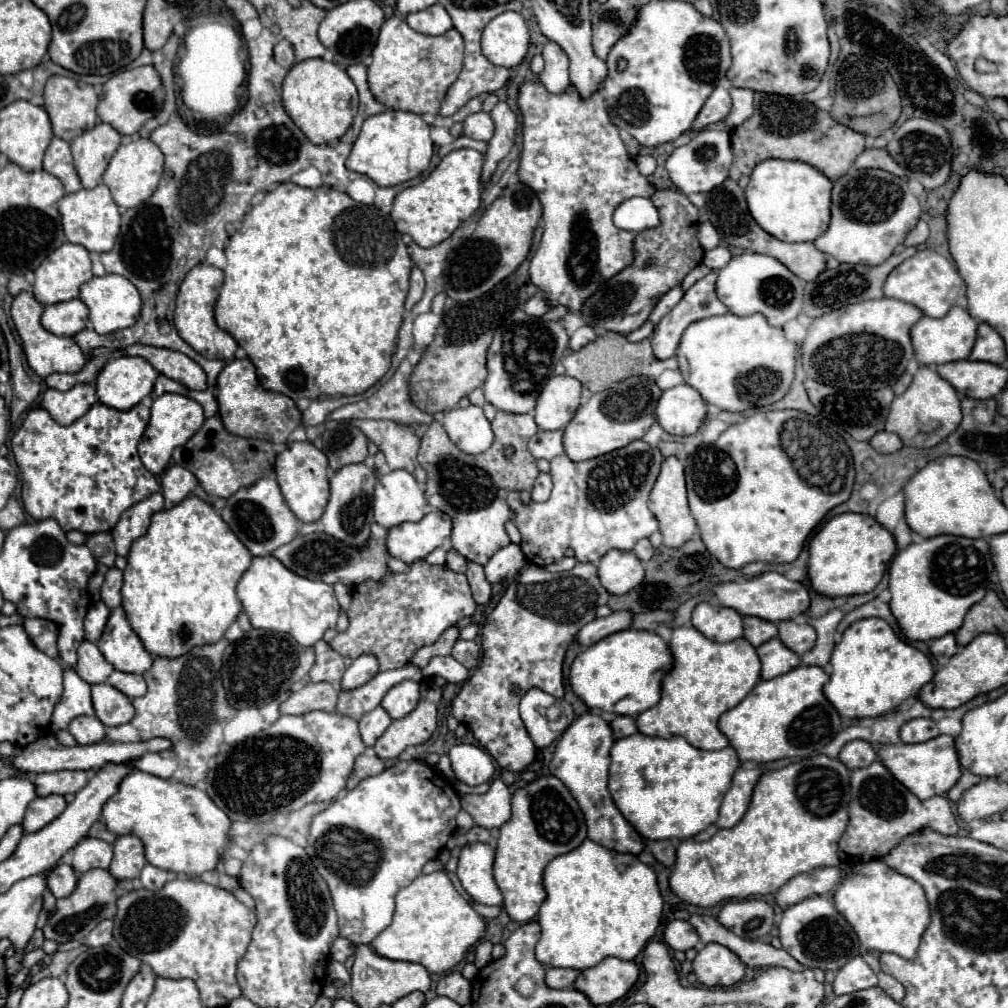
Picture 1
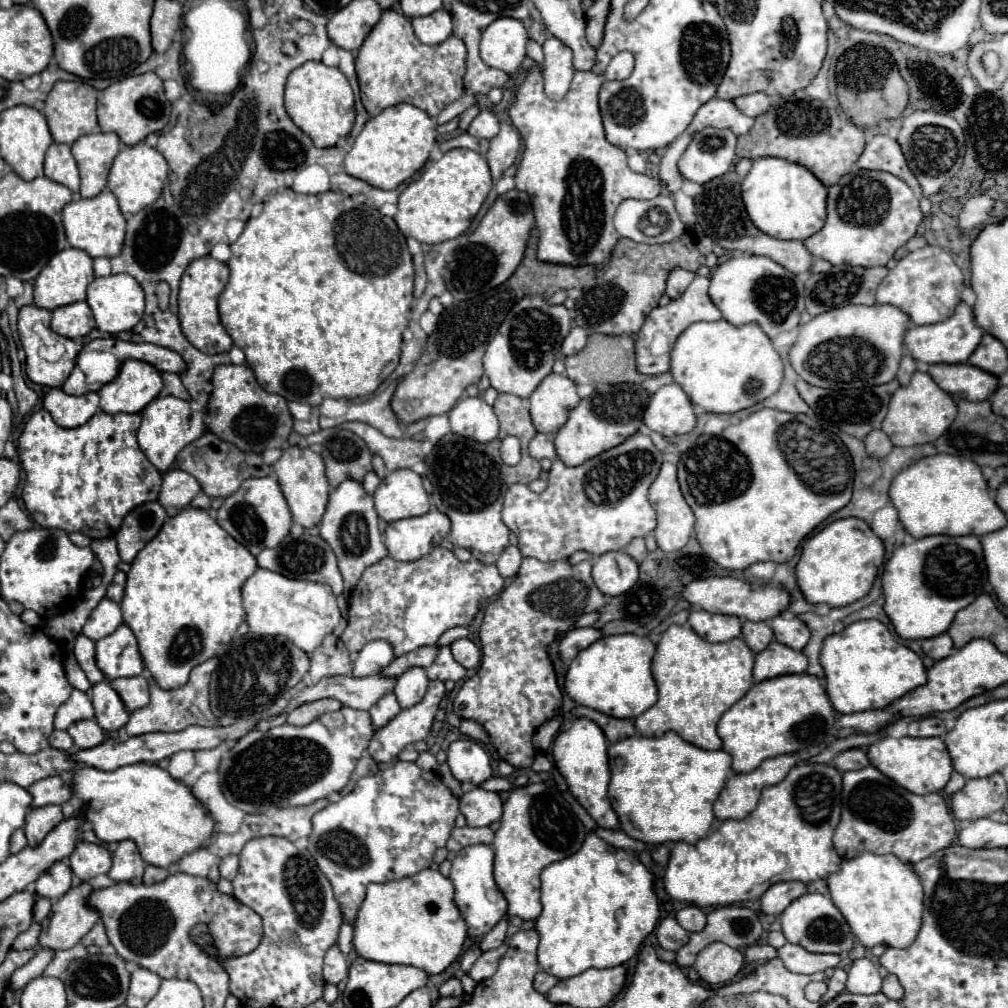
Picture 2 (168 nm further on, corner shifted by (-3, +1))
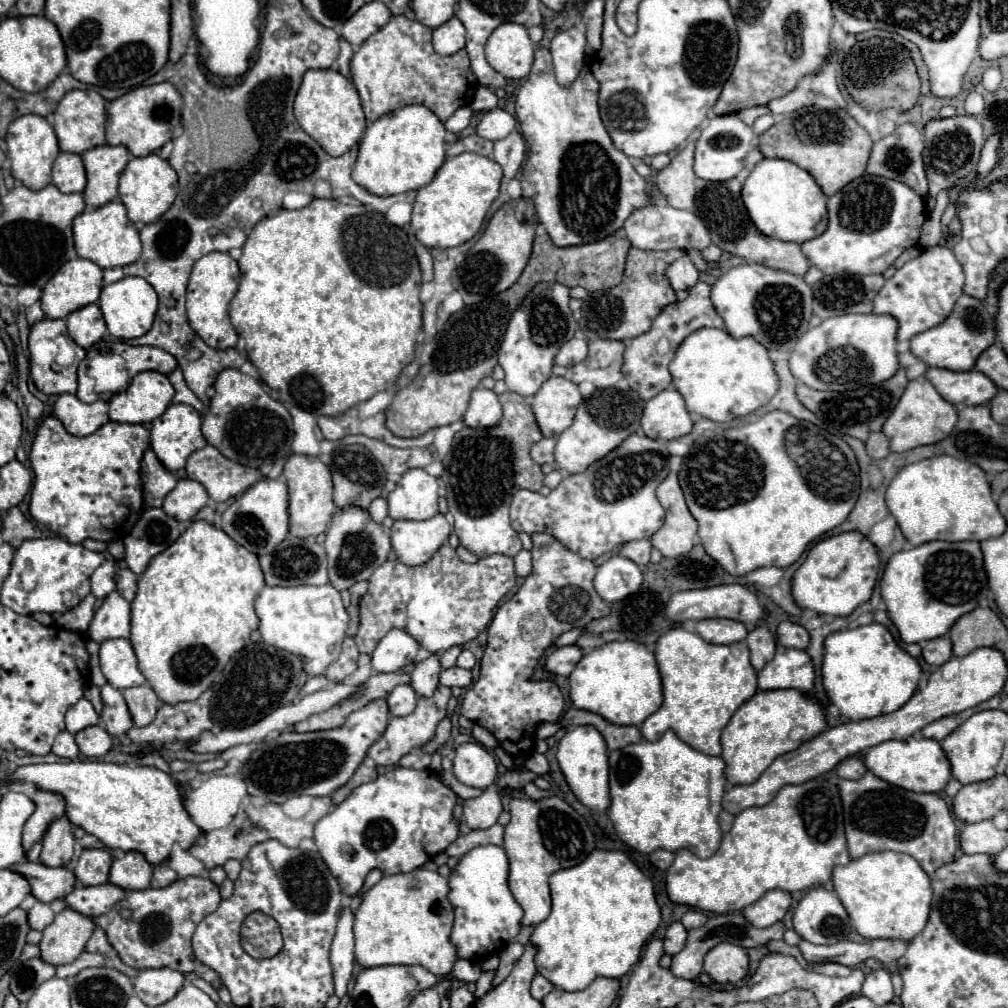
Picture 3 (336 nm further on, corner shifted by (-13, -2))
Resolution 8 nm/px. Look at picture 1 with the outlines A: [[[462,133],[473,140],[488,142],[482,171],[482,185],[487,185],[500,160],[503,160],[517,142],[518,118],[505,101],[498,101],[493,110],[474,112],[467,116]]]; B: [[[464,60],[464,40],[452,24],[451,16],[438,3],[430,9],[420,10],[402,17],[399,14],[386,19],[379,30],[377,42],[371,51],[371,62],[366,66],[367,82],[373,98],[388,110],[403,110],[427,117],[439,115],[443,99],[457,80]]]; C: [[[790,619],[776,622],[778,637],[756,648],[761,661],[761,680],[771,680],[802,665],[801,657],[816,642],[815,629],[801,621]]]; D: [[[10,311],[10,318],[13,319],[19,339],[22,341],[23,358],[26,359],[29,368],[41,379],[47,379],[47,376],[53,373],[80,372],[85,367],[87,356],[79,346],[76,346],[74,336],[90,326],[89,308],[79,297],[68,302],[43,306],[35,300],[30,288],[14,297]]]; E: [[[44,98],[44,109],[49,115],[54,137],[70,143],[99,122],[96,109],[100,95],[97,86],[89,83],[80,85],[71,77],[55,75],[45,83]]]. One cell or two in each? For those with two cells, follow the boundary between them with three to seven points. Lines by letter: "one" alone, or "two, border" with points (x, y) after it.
A: two, border (490, 113), (490, 118), (495, 128), (488, 143)
B: two, border (404, 17), (404, 20), (413, 29), (428, 36), (445, 33), (453, 27)
C: two, border (778, 636), (778, 639), (784, 645), (800, 657)
D: two, border (44, 306), (39, 319), (40, 323), (56, 335), (73, 337)
E: one

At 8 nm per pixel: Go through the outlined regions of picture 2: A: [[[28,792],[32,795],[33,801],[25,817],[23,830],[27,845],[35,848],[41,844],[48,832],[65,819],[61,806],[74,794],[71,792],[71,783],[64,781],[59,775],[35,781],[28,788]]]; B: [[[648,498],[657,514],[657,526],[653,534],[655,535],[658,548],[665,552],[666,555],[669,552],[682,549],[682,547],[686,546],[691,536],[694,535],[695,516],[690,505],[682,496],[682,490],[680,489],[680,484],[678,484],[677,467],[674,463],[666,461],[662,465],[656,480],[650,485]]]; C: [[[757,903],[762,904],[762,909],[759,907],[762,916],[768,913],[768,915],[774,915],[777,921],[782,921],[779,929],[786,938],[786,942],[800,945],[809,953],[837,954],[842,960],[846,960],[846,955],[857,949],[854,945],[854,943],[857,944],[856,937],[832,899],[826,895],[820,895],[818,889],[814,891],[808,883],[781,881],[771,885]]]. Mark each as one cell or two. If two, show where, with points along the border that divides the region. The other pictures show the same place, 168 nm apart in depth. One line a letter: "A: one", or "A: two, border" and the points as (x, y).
A: two, border (61, 805), (52, 803), (31, 808)
B: one
C: two, border (810, 887), (807, 892), (795, 898), (777, 918)

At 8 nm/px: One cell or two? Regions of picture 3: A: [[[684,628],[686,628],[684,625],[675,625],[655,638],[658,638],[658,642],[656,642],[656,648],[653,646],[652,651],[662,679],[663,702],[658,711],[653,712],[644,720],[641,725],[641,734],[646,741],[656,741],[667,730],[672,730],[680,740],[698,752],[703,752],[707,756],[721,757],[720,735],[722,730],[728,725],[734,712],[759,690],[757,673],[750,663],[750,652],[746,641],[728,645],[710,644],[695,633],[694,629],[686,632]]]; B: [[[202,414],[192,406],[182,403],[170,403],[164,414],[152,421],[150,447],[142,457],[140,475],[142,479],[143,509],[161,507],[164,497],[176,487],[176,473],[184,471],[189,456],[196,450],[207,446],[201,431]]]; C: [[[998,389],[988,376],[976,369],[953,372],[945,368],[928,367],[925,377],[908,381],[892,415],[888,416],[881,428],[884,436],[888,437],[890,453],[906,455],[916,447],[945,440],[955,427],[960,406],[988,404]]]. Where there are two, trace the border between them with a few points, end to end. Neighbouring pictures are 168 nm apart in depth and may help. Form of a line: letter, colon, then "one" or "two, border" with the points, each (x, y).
A: one
B: two, border (150, 446), (157, 459), (167, 469), (175, 473)
C: two, border (925, 376), (931, 385), (957, 408)

